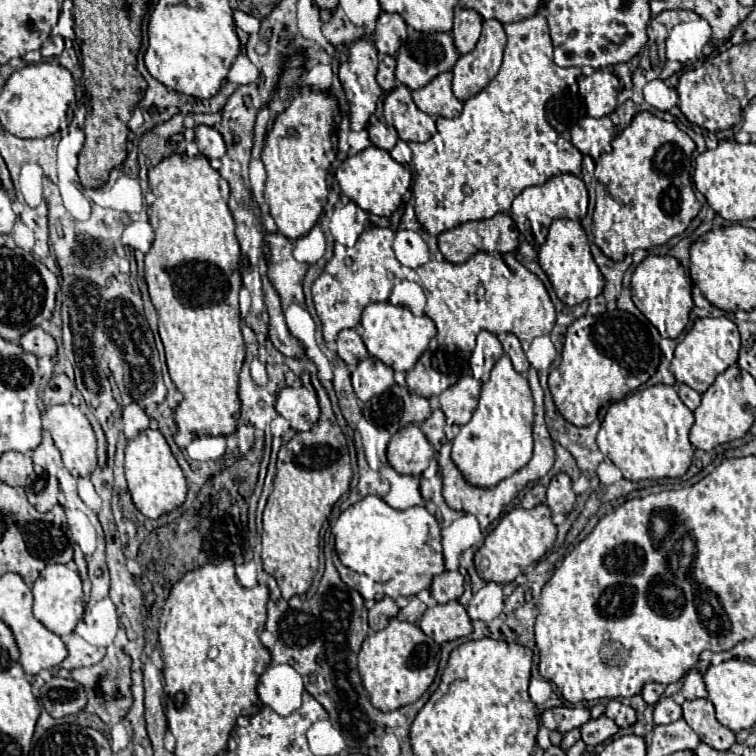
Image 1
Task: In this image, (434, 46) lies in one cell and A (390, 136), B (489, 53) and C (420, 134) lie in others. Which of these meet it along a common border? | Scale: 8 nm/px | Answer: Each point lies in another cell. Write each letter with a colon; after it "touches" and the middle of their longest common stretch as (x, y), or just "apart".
A: apart
B: touches (455, 62)
C: touches (405, 85)

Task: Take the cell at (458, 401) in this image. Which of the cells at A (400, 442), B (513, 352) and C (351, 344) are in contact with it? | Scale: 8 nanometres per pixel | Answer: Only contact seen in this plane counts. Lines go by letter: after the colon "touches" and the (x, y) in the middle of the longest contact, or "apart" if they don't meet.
A: apart
B: apart
C: apart

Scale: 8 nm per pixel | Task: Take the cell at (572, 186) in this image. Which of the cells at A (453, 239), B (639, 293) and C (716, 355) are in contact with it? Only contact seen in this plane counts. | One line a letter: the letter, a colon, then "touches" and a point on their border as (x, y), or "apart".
A: touches (516, 227)
B: apart
C: apart

